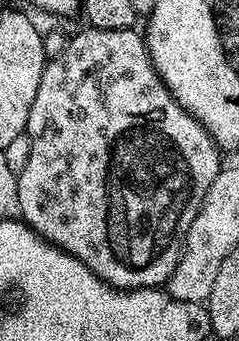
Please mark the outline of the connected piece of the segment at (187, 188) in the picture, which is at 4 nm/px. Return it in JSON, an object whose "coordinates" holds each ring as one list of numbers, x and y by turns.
{"coordinates":[[90,26,84,27,84,32,79,32,59,53,54,53,53,58,48,59,43,65,43,73,41,74,41,86,37,86,37,98,33,98,33,106,29,110,29,122,27,123,27,131,25,133,25,141,27,140,27,161,23,164,23,169,18,169,17,195,20,202,19,216,24,224,28,224,34,232,42,238,48,240,50,244,56,244,63,252,67,252,73,258,77,258,89,266,89,270,93,270,93,274,97,274,105,281,106,284,111,284,114,288,120,290,130,290,132,288,158,288,166,285,168,278,173,274,173,270,177,266,179,256,183,252,183,244,187,240,189,234,189,226,193,226,193,218,197,218,197,210,201,206,201,202,205,202,205,194,209,194,209,186,213,186,213,178,217,178,221,167,220,148,215,145,215,139,207,133,203,125,196,122,194,118,179,105,173,98,173,94,165,86,165,82,159,76,158,70,151,65,151,56,147,53,147,41,142,35,138,36,138,31,135,28,126,28,125,30,97,30]]}

